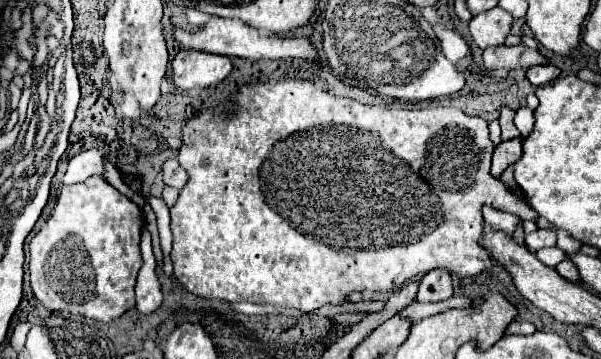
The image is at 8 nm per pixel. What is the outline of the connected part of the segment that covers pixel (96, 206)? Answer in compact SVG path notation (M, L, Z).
M93 176L87 182L63 186L57 206L41 228L41 232L31 240L29 246L29 272L31 288L37 300L51 312L57 314L81 314L99 322L111 322L123 312L135 306L135 282L143 258L139 252L141 228L145 226L145 216L135 202L115 190L101 176Z

